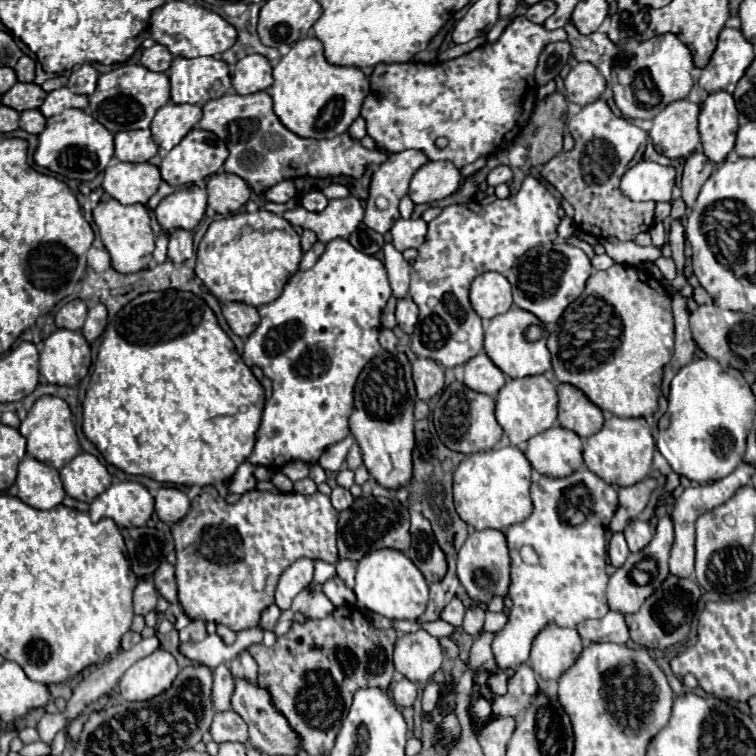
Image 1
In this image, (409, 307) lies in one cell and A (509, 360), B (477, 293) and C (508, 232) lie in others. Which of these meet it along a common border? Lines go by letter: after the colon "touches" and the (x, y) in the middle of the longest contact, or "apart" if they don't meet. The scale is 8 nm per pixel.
A: apart
B: apart
C: touches (418, 313)

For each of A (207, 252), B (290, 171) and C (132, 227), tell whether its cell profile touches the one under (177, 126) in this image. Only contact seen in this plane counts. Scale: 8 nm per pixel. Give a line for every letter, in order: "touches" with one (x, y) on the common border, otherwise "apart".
A: apart
B: touches (201, 116)
C: apart

